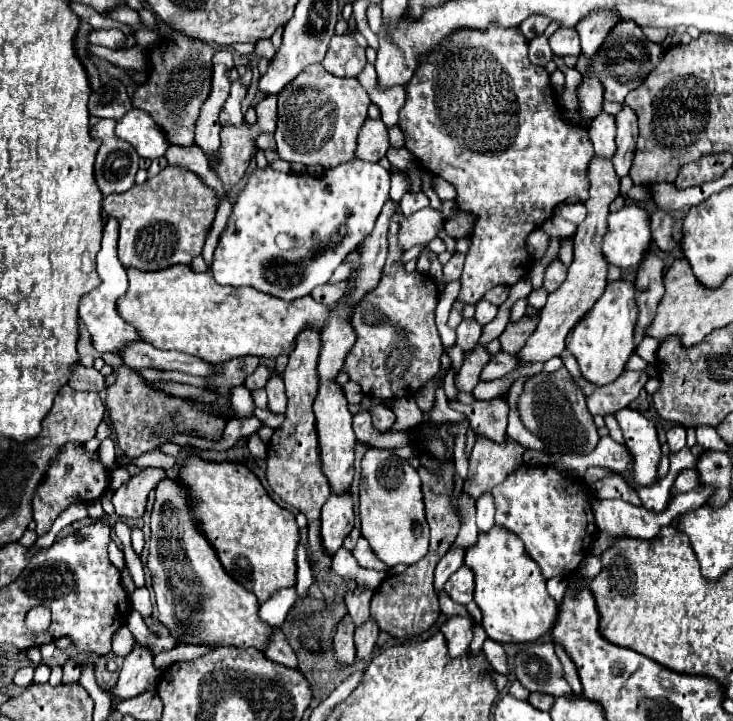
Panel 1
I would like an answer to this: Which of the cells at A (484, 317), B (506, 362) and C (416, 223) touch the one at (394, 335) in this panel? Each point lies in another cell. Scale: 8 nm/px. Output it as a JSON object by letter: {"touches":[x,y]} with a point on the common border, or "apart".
{"A":"apart","B":"apart","C":{"touches":[398,238]}}

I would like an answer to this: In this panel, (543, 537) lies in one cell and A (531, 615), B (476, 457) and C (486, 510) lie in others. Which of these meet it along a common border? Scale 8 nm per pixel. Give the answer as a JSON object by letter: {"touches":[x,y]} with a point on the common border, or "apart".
{"A":{"touches":[523,547]},"B":{"touches":[506,477]},"C":{"touches":[493,507]}}

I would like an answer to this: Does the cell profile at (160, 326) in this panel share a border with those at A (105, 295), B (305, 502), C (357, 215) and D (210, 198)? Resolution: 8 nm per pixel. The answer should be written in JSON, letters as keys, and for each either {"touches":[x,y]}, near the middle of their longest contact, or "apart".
{"A":{"touches":[120,313]},"B":{"touches":[299,335]},"C":{"touches":[255,288]},"D":{"touches":[157,270]}}

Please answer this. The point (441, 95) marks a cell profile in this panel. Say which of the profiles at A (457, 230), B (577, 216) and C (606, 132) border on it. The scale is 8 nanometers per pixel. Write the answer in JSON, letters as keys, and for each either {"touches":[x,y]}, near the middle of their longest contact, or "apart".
{"A":{"touches":[471,215]},"B":{"touches":[561,203]},"C":{"touches":[590,140]}}

